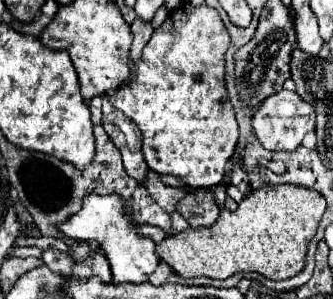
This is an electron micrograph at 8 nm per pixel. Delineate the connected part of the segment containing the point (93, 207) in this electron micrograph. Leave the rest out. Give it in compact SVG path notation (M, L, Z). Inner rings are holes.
M87 195L81 211L73 215L67 223L59 225L59 229L73 239L97 239L101 249L105 251L105 257L113 271L113 283L147 283L149 275L157 269L159 257L155 253L155 243L147 237L141 237L135 233L135 225L125 215L125 207L119 195Z

